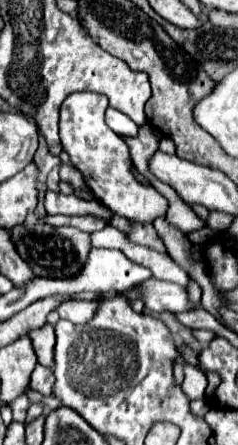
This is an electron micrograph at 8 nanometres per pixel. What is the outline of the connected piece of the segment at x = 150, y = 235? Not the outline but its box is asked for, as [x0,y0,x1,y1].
[126,221,166,253]

